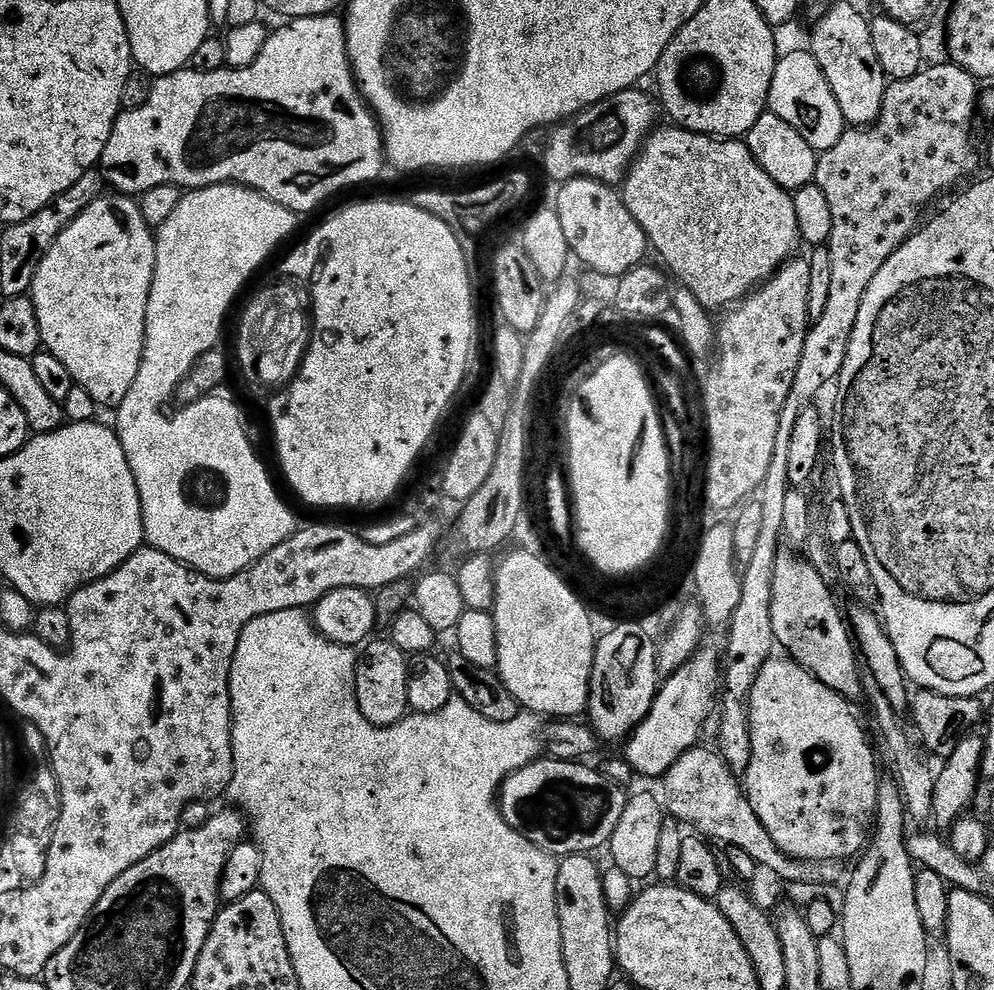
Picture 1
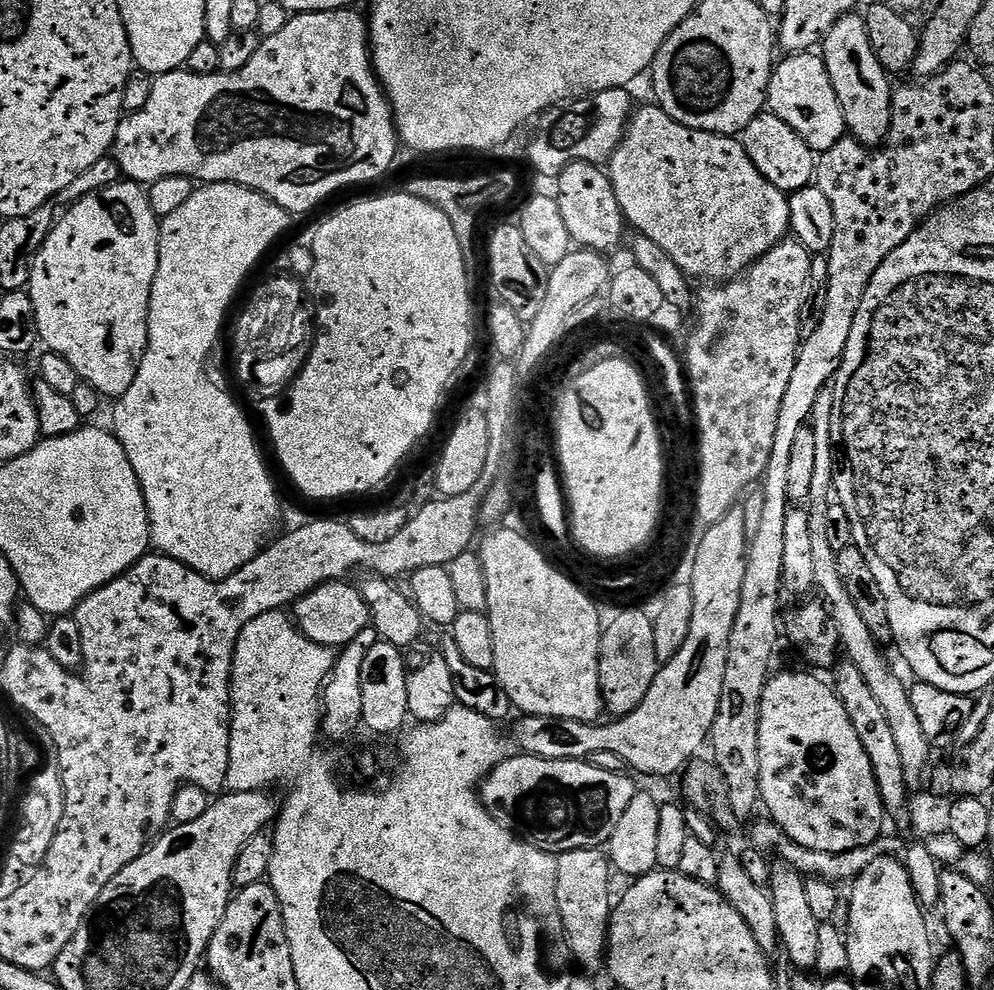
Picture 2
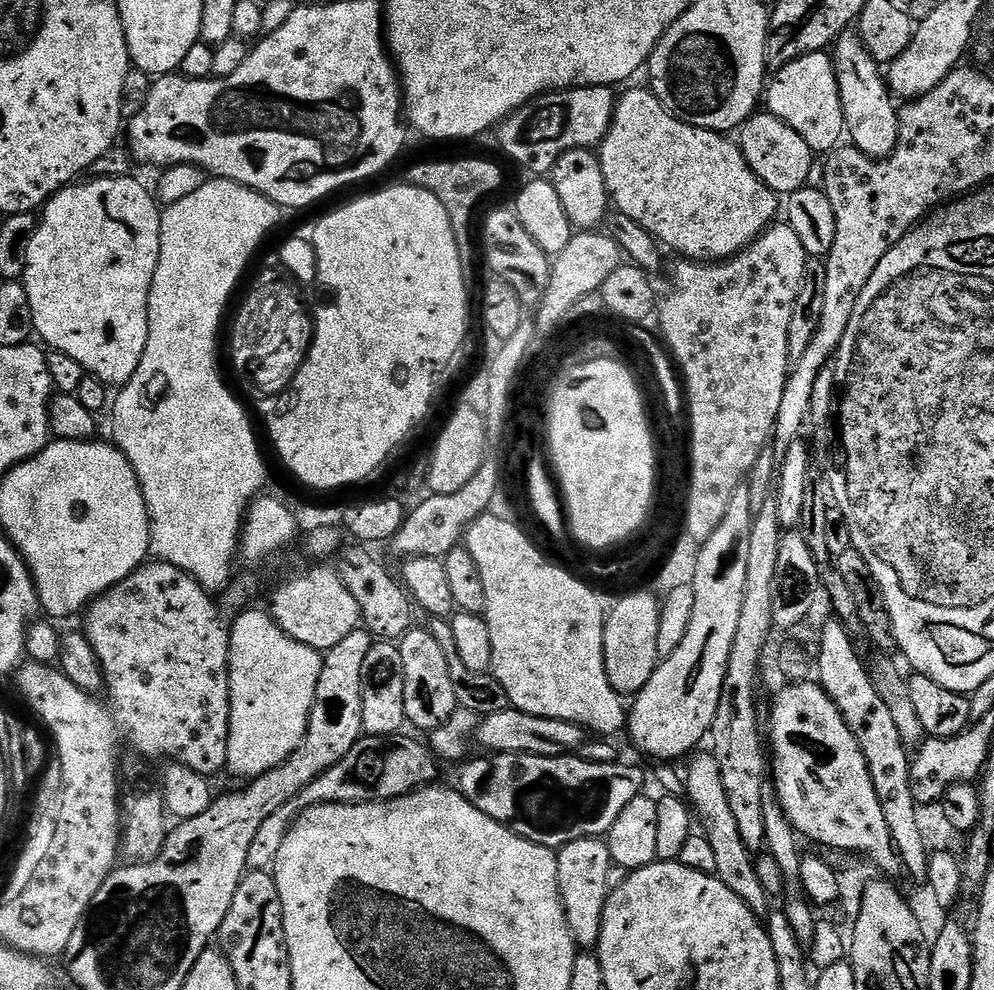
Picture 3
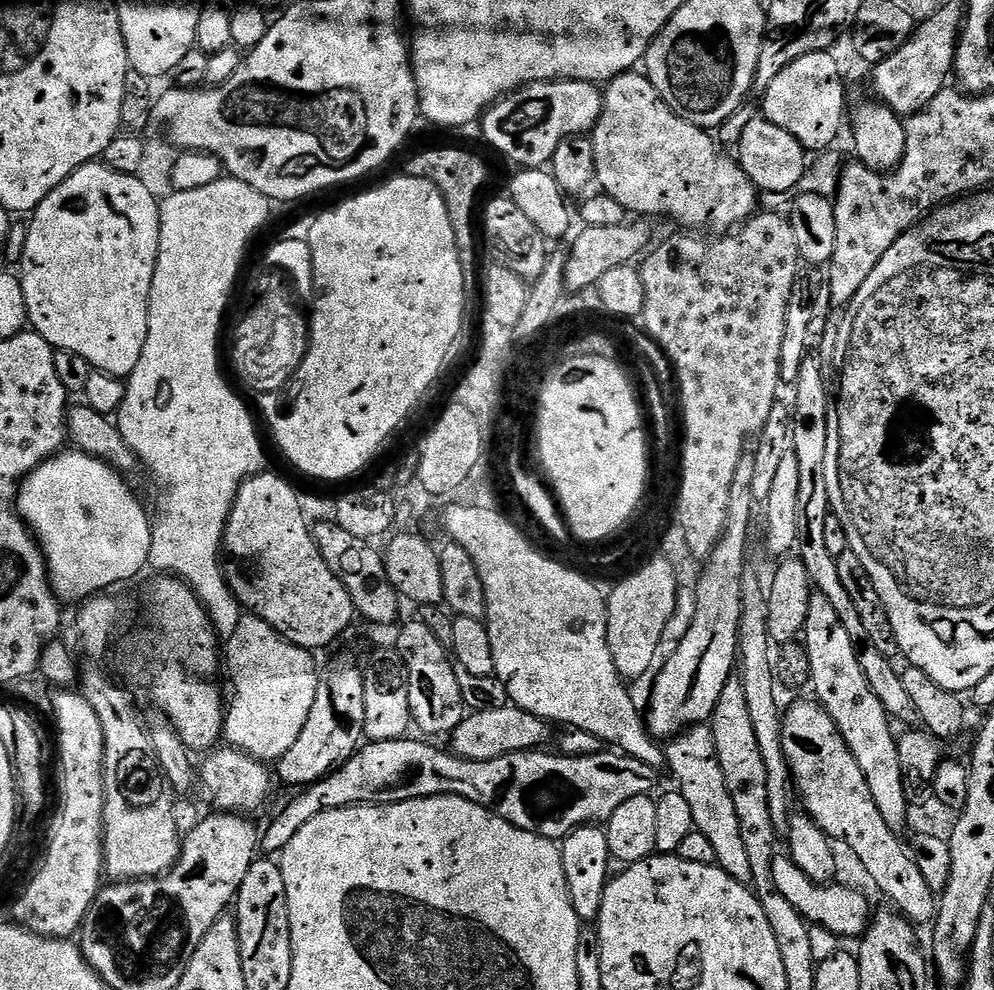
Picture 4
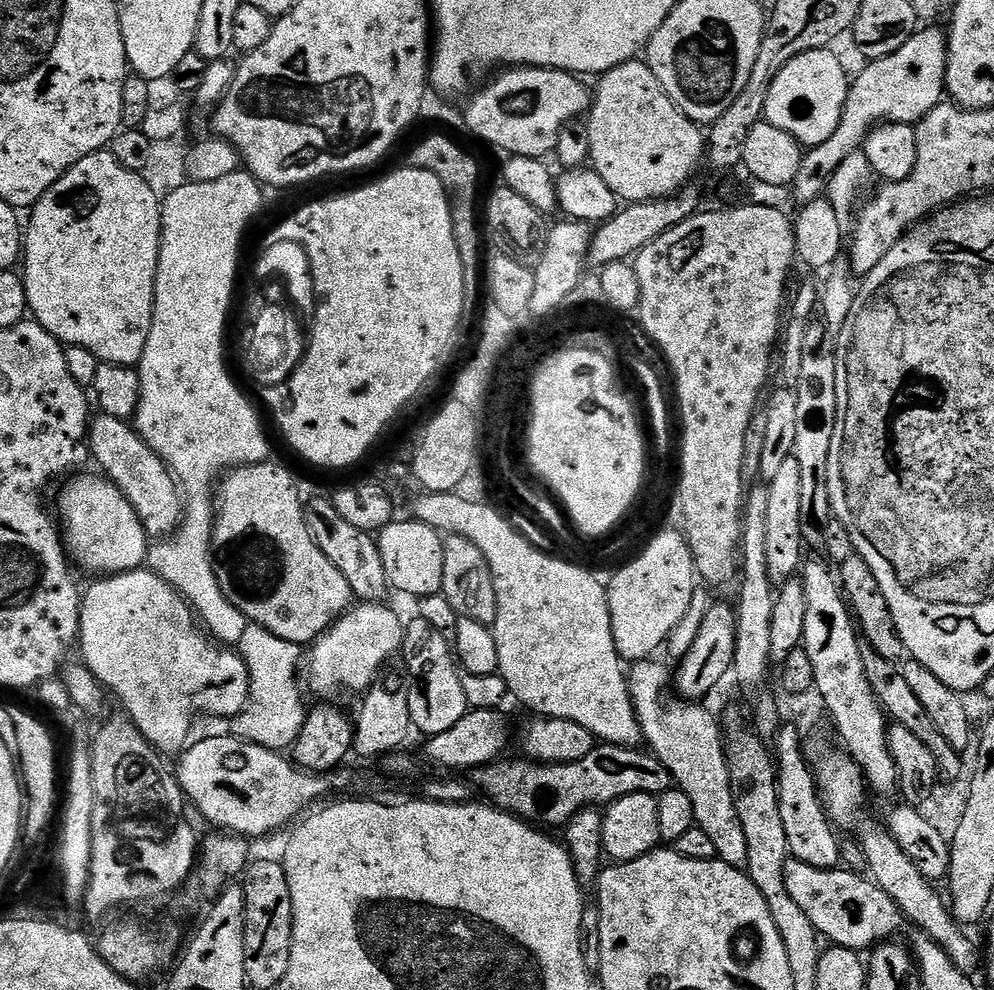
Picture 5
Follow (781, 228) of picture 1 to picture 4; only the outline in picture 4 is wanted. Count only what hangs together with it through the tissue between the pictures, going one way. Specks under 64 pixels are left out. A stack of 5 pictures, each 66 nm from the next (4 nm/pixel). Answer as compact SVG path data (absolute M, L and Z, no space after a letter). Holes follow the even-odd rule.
M636 70L623 72L608 81L603 93L602 114L590 133L596 163L595 183L598 188L600 184L599 191L603 195L618 202L628 214L637 212L635 215L640 218L669 216L684 230L711 230L723 234L739 228L745 220L756 215L758 189L746 178L746 170L742 170L729 153L728 157L723 152L725 149L711 131L679 116L658 94L647 75Z

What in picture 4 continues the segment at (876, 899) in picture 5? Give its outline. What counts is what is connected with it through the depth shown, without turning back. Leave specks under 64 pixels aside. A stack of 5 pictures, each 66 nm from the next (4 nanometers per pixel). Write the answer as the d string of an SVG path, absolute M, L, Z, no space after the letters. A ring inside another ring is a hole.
M778 854L772 860L772 881L778 890L798 910L804 915L809 925L825 927L826 930L832 931L839 938L845 936L863 937L864 929L870 923L870 911L868 912L868 900L856 888L847 888L841 882L831 884L815 884L798 866L794 866L792 857L787 854Z

